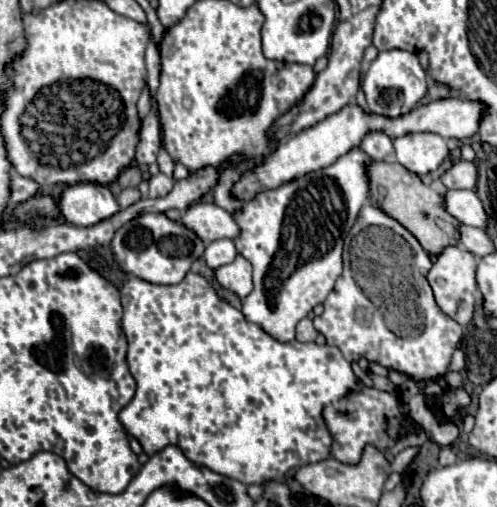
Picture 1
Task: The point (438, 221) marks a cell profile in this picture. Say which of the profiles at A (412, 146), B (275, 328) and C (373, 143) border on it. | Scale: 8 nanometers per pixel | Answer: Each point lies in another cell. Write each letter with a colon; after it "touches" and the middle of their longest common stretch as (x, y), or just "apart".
A: touches (407, 168)
B: touches (367, 180)
C: touches (381, 160)

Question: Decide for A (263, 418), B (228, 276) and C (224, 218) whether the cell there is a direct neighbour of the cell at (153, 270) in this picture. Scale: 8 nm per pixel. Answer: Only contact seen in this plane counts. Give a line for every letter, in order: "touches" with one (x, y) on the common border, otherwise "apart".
A: touches (158, 283)
B: apart
C: touches (192, 231)

